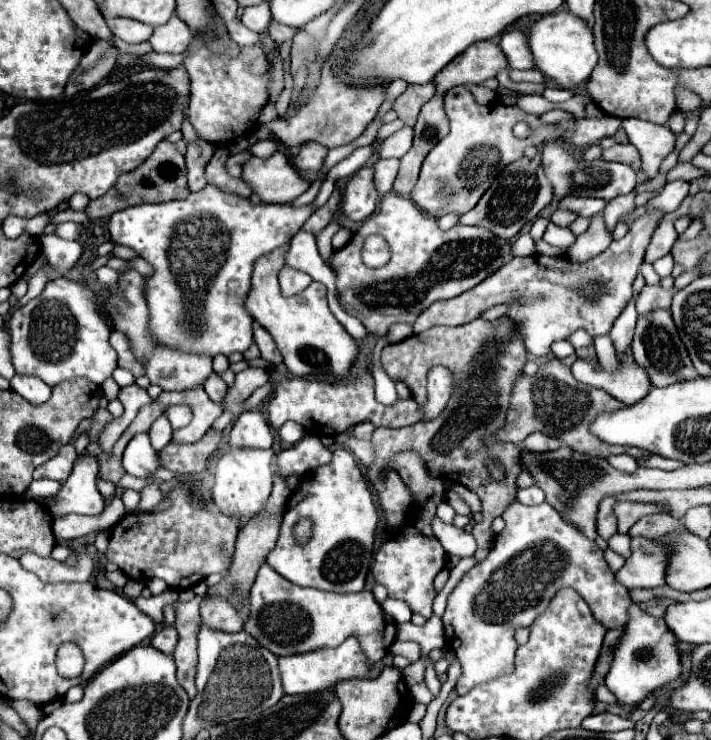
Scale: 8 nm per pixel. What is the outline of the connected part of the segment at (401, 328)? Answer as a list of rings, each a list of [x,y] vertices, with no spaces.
[[[406,323],[394,324],[386,334],[386,339],[388,343],[397,343],[406,339],[406,337],[412,335],[413,334],[412,326],[407,325],[408,324]]]

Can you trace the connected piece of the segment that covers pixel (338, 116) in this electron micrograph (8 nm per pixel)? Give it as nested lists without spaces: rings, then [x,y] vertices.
[[[324,67],[322,69],[322,81],[320,81],[320,87],[316,89],[314,97],[306,105],[302,105],[296,115],[292,115],[288,119],[276,119],[276,121],[270,121],[266,125],[260,125],[258,137],[268,139],[272,133],[286,147],[302,145],[306,141],[318,141],[318,143],[326,145],[328,149],[346,145],[346,143],[354,141],[358,135],[362,135],[366,125],[376,117],[376,111],[384,101],[384,93],[386,93],[384,87],[360,89],[360,87],[342,85],[332,75],[330,67]]]

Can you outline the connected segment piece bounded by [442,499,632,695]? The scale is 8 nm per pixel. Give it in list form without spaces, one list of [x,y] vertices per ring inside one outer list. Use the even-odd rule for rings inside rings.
[[[514,499],[502,513],[502,519],[506,521],[506,527],[494,539],[494,547],[492,547],[488,559],[484,563],[478,563],[472,571],[468,571],[460,579],[460,583],[448,595],[446,613],[442,617],[446,641],[448,641],[450,649],[454,649],[454,653],[462,665],[462,677],[456,683],[458,695],[466,695],[476,685],[498,679],[498,677],[514,671],[514,653],[518,649],[518,643],[514,639],[516,629],[532,625],[536,615],[540,615],[548,607],[554,593],[560,591],[562,587],[570,587],[570,589],[578,591],[590,605],[594,617],[606,629],[614,629],[618,625],[628,623],[628,607],[632,603],[628,589],[616,581],[616,573],[604,561],[604,551],[600,555],[596,541],[590,541],[576,527],[566,523],[560,517],[560,513],[546,501],[542,505],[528,507]]]

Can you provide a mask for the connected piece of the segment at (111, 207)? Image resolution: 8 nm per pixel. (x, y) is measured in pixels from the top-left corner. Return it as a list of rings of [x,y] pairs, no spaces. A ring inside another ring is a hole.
[[[160,141],[158,147],[152,151],[152,155],[138,169],[122,173],[118,181],[102,197],[90,201],[86,207],[86,215],[90,217],[90,221],[104,221],[112,213],[126,209],[126,207],[134,207],[140,203],[164,203],[164,201],[174,201],[174,199],[186,199],[188,195],[190,191],[188,191],[184,155],[178,151],[176,143]]]

